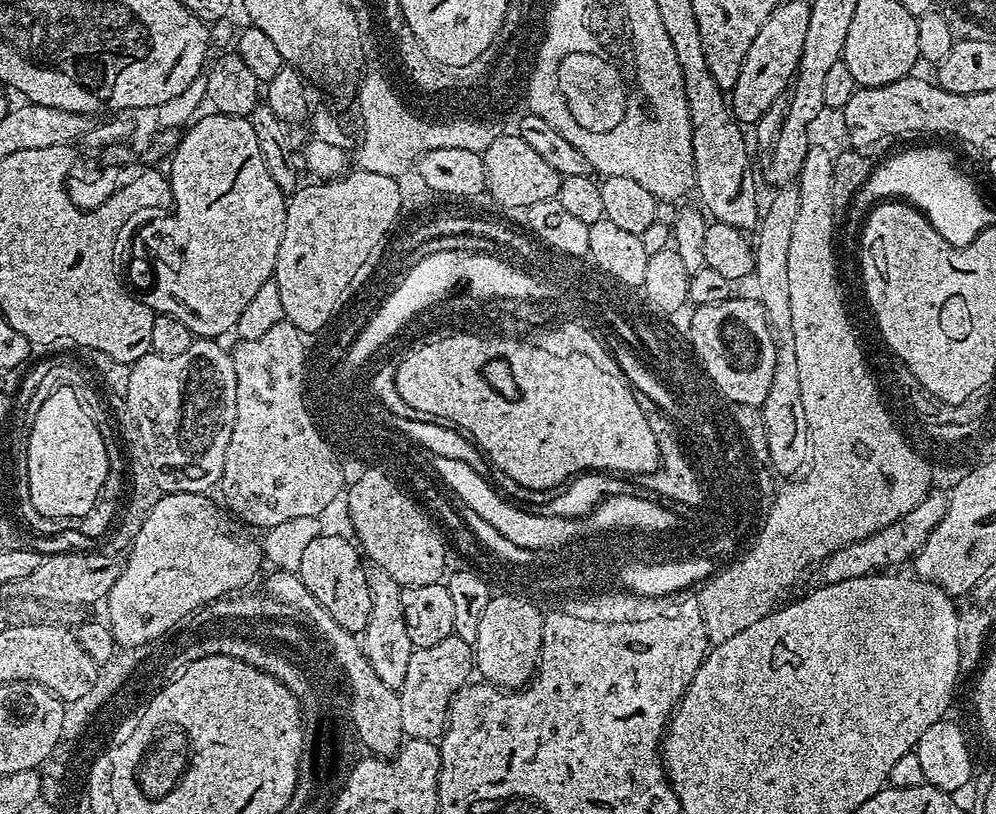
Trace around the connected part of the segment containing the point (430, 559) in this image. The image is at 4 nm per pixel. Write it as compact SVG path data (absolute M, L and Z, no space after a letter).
M371 466L365 468L348 492L348 516L352 519L352 528L357 536L355 539L363 555L369 561L372 559L379 571L390 574L390 578L403 587L441 583L446 576L444 567L450 555L441 529L436 524L437 529L432 525L433 517L428 512L417 512L378 469Z

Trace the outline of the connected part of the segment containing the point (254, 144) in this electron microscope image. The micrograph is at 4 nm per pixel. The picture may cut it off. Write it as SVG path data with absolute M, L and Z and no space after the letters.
M201 115L184 133L189 132L179 137L174 148L176 153L172 156L172 169L167 169L166 172L168 181L172 183L172 206L180 207L180 224L184 224L184 232L180 232L180 236L184 236L184 244L188 244L188 252L192 252L192 264L188 264L184 272L164 272L164 268L160 268L160 284L156 284L156 288L152 288L152 296L148 296L148 307L153 312L161 316L178 318L178 322L186 322L186 326L190 326L192 335L196 338L224 338L220 336L226 335L227 332L229 335L235 329L238 318L242 315L242 309L250 303L250 298L254 298L262 282L273 279L278 246L282 246L282 234L286 226L286 210L288 209L286 194L278 190L277 183L270 176L270 170L266 168L266 158L262 158L258 138L254 138L254 126L250 126L247 118L211 115L204 117Z

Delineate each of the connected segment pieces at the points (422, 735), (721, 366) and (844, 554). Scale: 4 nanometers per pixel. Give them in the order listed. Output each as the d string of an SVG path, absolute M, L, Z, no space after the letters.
M455 634L442 638L435 646L425 648L413 648L410 654L410 662L406 665L406 678L402 678L400 687L400 701L402 702L402 730L405 737L413 740L439 741L448 727L448 707L456 693L469 683L474 672L474 648L473 645L462 642Z
M736 294L722 302L714 302L714 306L697 308L687 339L690 341L690 348L695 352L695 359L709 375L711 387L716 387L725 396L726 401L757 406L764 403L766 394L770 390L770 382L774 382L776 340L772 336L772 327L768 325L768 319L759 299L747 300L746 297Z
M929 491L927 496L910 510L910 514L902 514L890 526L862 538L858 542L850 542L850 546L842 546L829 555L824 565L825 584L842 582L850 578L862 578L873 575L877 570L896 570L899 564L904 564L913 559L919 548L930 538L930 534L942 522L948 509L948 496L945 493Z

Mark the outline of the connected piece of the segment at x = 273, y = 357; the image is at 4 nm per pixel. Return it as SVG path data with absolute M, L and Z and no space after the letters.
M284 319L282 322L278 322L278 326L272 327L268 333L262 334L262 338L241 340L235 345L237 348L233 347L231 349L234 374L238 378L238 386L236 387L236 425L234 426L234 434L230 434L230 446L226 446L226 466L222 470L218 493L220 492L221 497L219 496L219 499L222 501L223 507L241 525L249 524L249 526L244 525L249 529L260 528L259 530L267 530L279 526L282 522L290 522L290 518L306 518L307 516L324 514L324 511L335 502L336 495L340 492L340 483L344 480L343 474L340 473L340 464L336 461L331 446L324 441L325 433L320 428L321 433L316 429L316 424L312 421L311 414L308 413L308 404L304 401L304 363L308 360L308 352L304 349L304 340L305 337L302 333L288 320Z

